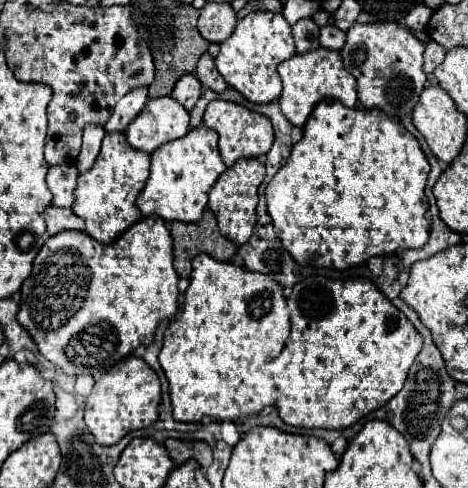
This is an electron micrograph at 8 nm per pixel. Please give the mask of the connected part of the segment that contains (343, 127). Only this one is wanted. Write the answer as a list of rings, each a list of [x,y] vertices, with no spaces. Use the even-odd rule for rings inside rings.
[[[322,100],[310,114],[304,136],[292,146],[286,164],[266,186],[268,214],[274,232],[298,264],[316,264],[344,270],[372,256],[392,254],[396,248],[420,248],[428,242],[430,220],[426,218],[424,186],[430,164],[418,140],[382,110],[348,108],[338,100]]]

